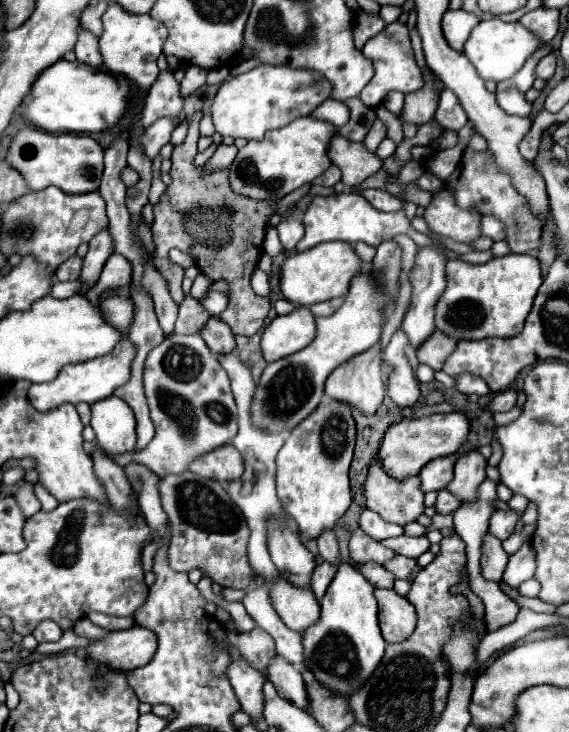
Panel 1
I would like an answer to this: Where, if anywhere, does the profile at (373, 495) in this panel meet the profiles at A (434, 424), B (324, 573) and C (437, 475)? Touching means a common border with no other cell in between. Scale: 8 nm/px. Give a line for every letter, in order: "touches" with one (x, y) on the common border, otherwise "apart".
A: touches (390, 475)
B: apart
C: touches (420, 485)

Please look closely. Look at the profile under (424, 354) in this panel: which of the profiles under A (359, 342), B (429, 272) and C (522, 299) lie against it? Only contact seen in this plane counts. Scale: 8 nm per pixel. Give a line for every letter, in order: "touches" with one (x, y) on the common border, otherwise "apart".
A: apart
B: touches (426, 341)
C: touches (446, 336)

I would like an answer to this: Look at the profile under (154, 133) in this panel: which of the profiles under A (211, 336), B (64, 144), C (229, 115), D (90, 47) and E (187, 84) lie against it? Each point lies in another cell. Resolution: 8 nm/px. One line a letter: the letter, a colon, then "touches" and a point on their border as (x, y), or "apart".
A: apart
B: apart
C: apart
D: apart
E: apart

